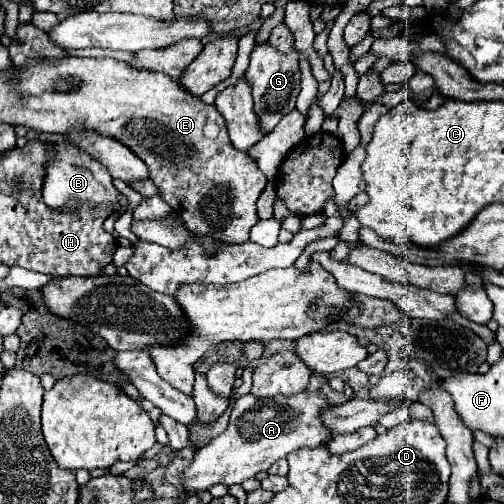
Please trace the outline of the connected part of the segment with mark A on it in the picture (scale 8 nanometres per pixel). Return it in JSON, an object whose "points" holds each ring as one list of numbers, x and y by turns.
{"points":[[247,394,237,398,235,408,231,412,231,420,227,430,213,438,209,444,199,448,193,456,193,462,183,472,183,488,185,490,209,490,215,484,241,484,247,478,253,478,261,470,269,470,269,466,285,458,287,454,309,446,315,448,333,434,325,430,319,420,319,412,327,408,327,400,321,394,295,394,295,396,277,396,265,402]]}

